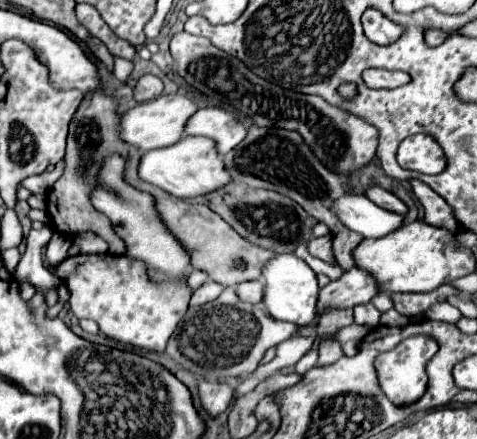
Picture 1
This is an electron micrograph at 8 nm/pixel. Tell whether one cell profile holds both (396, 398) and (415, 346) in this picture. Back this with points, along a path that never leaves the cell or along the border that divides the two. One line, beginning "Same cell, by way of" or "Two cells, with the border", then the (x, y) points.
Same cell, by way of (404, 374)

